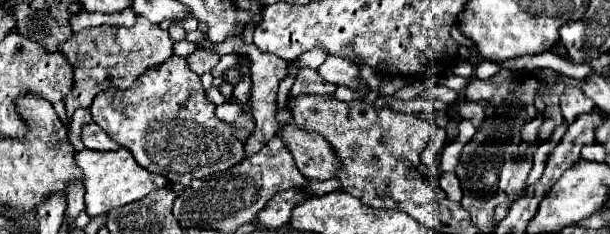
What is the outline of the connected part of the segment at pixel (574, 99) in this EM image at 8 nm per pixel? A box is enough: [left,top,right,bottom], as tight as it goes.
[560,87,594,123]

